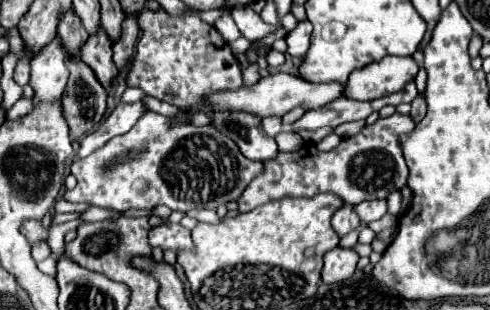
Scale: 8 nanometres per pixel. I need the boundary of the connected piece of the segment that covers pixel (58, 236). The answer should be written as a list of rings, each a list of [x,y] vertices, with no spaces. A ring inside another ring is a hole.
[[[75,219],[63,224],[53,224],[48,231],[47,243],[51,249],[52,255],[58,260],[64,253],[65,234],[72,230],[77,230],[80,224],[84,223],[81,219]]]

